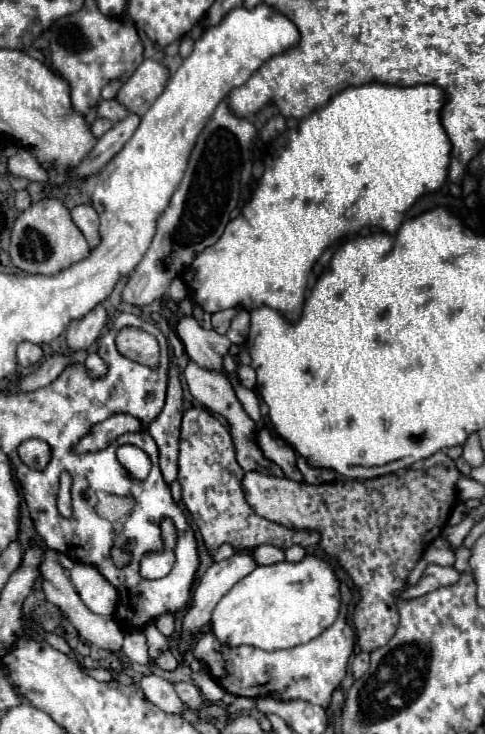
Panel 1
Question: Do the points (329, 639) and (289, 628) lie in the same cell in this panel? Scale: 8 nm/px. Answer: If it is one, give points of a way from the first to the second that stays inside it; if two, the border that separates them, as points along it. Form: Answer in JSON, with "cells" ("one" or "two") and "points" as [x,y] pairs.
{"cells":"two","points":[[255,647],[271,652],[309,643],[309,641],[321,635],[325,629],[328,629],[335,623],[340,611],[340,601]]}

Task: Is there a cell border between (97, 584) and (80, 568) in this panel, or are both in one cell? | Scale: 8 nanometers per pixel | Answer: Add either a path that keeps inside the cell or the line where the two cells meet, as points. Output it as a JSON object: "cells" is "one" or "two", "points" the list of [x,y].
{"cells":"one","points":[[89,576]]}

